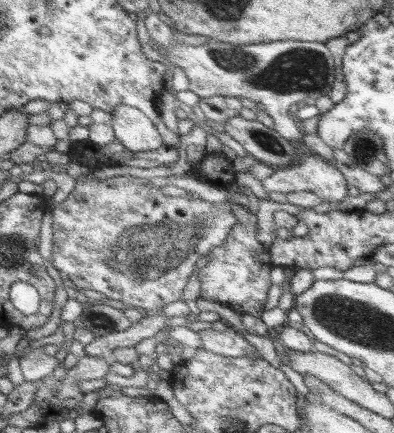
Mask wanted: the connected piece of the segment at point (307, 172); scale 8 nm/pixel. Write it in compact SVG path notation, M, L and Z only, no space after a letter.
M305 149L300 150L299 157L292 166L283 169L275 168L272 176L262 180L262 186L267 194L280 192L286 195L290 192L312 192L312 194L320 196L323 203L340 203L348 196L347 182L338 168L326 160L320 160L318 156L314 156Z

